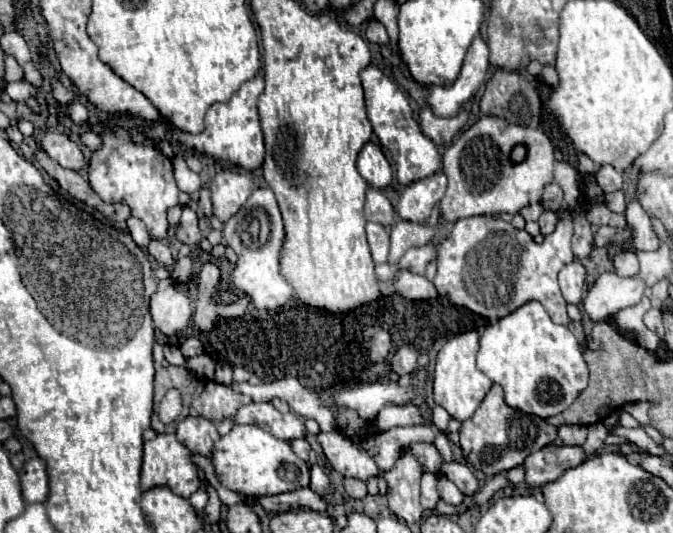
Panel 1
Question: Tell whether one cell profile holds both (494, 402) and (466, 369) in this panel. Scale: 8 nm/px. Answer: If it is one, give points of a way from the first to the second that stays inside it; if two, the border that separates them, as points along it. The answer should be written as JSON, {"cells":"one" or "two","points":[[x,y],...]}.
{"cells":"two","points":[[462,423],[474,415],[474,412],[476,412],[478,406],[480,406],[482,400],[484,400],[486,394],[493,386],[493,383]]}

